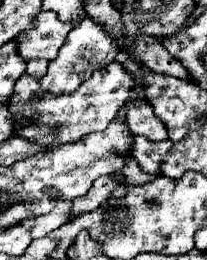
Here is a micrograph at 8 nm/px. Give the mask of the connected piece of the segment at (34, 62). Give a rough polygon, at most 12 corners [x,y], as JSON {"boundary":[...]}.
{"boundary":[[31,59],[25,73],[41,79],[47,73],[45,59]]}

